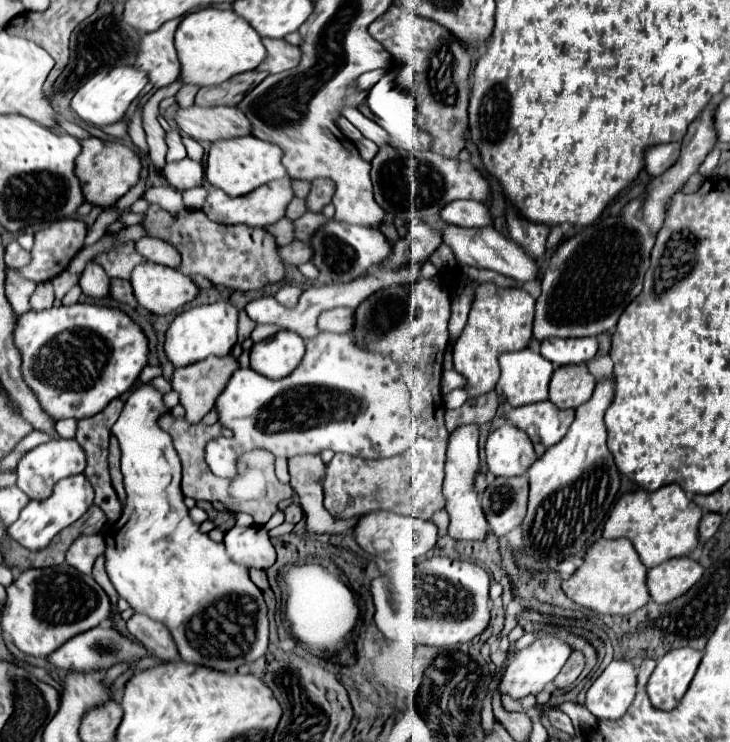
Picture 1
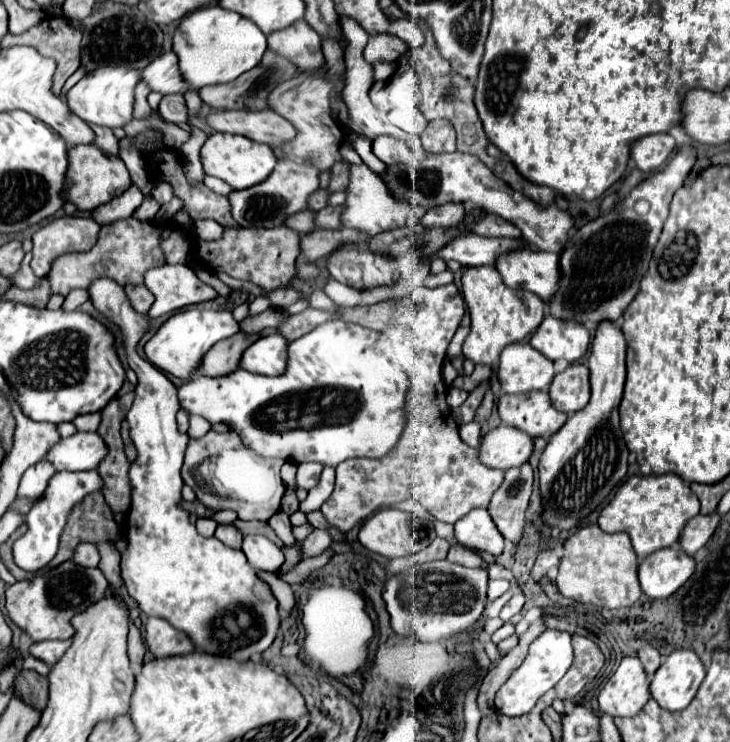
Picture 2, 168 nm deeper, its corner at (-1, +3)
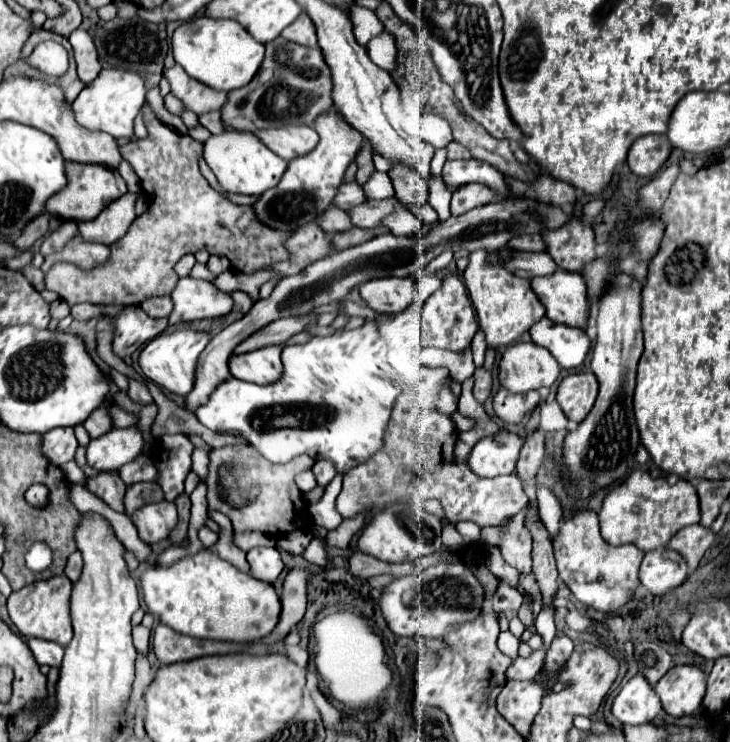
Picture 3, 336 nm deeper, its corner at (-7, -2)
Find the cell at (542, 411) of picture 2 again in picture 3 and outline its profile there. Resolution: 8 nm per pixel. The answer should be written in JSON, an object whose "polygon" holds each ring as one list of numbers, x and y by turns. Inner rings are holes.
{"polygon":[[501,389,495,399,493,399,493,409,495,415,511,425,517,425,525,419,527,413,531,413,539,403,541,403,541,395,537,391,533,393,523,393,523,395,515,395,509,393,507,389]]}

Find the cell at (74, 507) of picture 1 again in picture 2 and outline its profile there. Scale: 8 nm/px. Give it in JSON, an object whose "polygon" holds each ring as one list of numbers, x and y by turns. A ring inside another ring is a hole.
{"polygon":[[87,470,87,472,57,472,45,494,43,500,37,502,29,514,25,516,27,522,27,532,13,544,13,558,15,564,27,572,37,572,41,568,45,568,49,564,49,560,57,554,57,546,59,546,59,532,63,530,63,524,67,522,67,512,71,512,71,508,83,500,85,494,91,494,95,490,103,490,103,480,99,476,99,472,95,470]]}

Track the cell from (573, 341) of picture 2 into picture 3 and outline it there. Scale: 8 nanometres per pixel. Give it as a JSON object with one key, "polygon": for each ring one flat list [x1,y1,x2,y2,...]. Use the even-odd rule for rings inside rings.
{"polygon":[[547,317,537,321,531,329,533,343,545,347,551,351,551,355,559,361,563,369,575,369,579,367,591,347,591,341,585,333,585,329,579,327,567,327,563,323,555,323]]}

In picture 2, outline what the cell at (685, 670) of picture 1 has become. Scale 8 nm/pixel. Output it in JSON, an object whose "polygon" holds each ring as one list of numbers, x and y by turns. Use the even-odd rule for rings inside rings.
{"polygon":[[675,650,665,658,651,680,653,700,669,710,685,710,705,678,705,666,693,650]]}

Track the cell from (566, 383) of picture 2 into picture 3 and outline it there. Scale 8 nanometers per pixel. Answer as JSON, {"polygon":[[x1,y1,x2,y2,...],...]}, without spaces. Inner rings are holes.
{"polygon":[[571,373,557,389,557,403,573,423,581,423,597,397,597,379,593,373]]}

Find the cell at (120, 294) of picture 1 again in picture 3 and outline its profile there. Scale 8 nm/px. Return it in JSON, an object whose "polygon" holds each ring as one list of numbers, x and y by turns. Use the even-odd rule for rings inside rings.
{"polygon":[[149,297,139,305,149,317,167,317,173,309,173,303,169,297]]}

